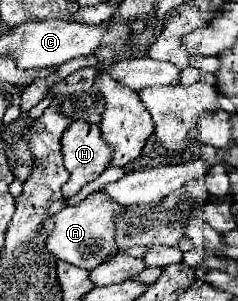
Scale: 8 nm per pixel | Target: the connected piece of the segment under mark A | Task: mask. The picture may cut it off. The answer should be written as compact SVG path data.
M92 193L74 207L66 207L56 215L48 217L40 231L46 235L46 251L56 259L68 261L72 265L90 269L94 263L102 263L114 255L114 215L122 211L120 205L112 203L102 193Z

